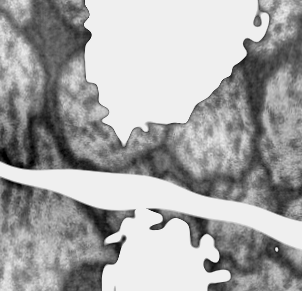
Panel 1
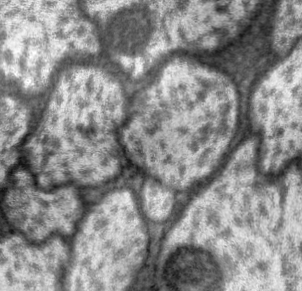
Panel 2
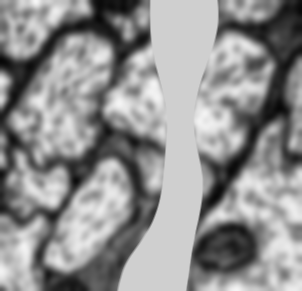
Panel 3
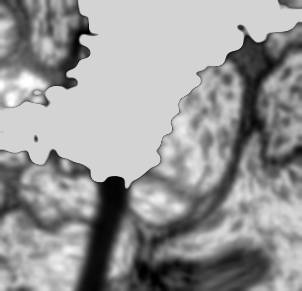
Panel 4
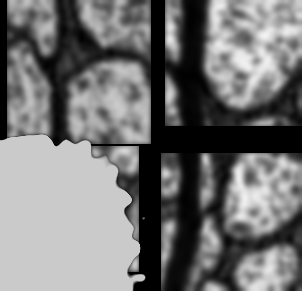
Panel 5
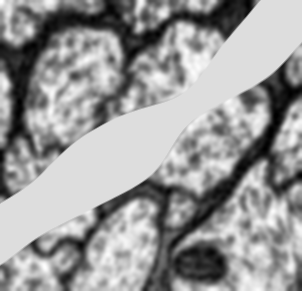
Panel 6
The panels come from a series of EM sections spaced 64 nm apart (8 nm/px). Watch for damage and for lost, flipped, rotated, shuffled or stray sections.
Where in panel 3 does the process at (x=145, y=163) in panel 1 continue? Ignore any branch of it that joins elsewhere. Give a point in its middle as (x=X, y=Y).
(x=157, y=172)

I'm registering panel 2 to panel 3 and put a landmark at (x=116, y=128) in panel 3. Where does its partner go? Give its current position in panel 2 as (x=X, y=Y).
(x=136, y=164)

